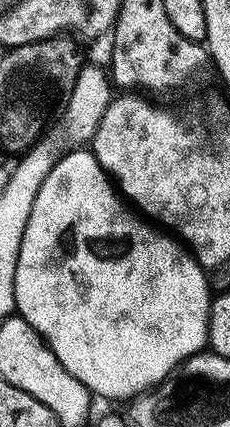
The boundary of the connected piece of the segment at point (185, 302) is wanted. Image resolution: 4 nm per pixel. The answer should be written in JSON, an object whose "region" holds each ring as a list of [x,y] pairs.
{"region":[[[84,148],[76,149],[80,150],[66,156],[64,154],[57,161],[46,184],[42,184],[42,192],[38,192],[38,200],[34,200],[34,212],[30,212],[30,224],[26,224],[26,240],[22,240],[22,252],[18,260],[16,309],[19,317],[28,321],[44,338],[48,347],[55,352],[60,363],[66,368],[66,372],[78,379],[97,399],[131,400],[154,389],[155,386],[161,386],[182,363],[189,362],[195,354],[205,353],[209,345],[208,325],[212,315],[214,293],[212,294],[211,288],[208,287],[209,275],[195,257],[175,237],[169,236],[163,229],[145,220],[125,201],[112,179],[98,164],[95,154]]]}

